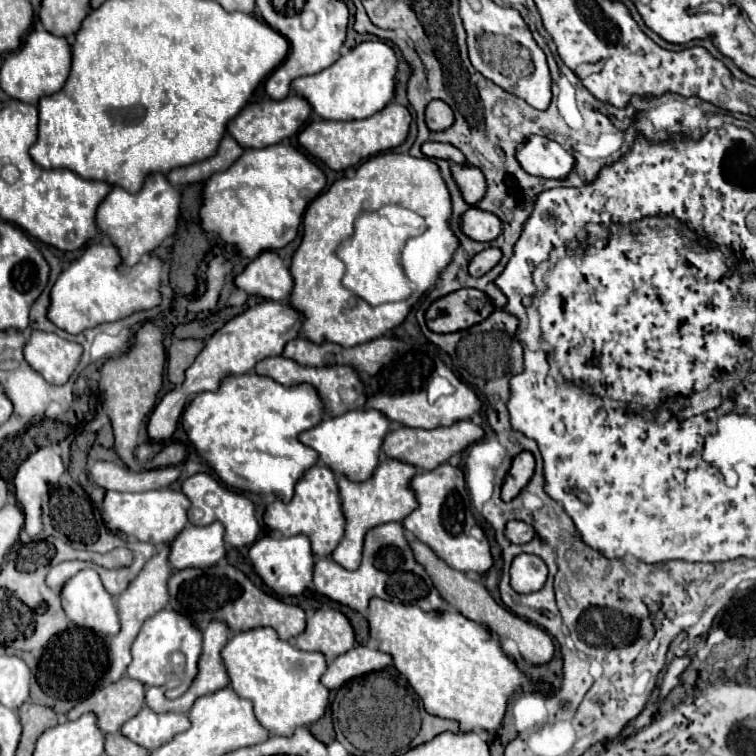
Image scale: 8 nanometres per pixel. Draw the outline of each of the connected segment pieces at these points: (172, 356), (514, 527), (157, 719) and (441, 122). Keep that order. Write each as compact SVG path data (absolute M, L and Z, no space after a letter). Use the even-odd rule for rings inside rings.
M173 340L169 348L169 366L167 374L175 386L181 386L185 380L185 370L195 362L203 350L203 340Z
M511 520L505 528L505 536L513 542L513 544L527 544L533 540L535 536L535 530L533 526L529 526L527 522L521 522L521 520Z
M141 708L141 712L125 722L121 728L123 736L131 738L133 742L145 746L147 750L155 750L167 744L175 734L185 732L191 726L189 716L185 712L165 712L157 714L151 708Z
M433 100L433 102L429 102L429 106L427 106L425 122L427 122L427 128L433 130L433 132L447 130L447 128L453 124L453 110L451 110L445 102Z

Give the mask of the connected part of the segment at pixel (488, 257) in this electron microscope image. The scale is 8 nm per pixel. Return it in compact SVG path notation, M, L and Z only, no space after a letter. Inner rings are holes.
M487 248L487 250L479 252L479 254L471 260L471 264L469 264L469 274L475 276L475 278L487 274L493 266L497 266L497 262L501 260L501 256L503 256L503 252L501 252L499 248Z

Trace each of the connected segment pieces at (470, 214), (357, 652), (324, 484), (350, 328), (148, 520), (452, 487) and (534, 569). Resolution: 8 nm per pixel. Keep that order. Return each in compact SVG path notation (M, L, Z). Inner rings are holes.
M471 206L461 220L463 220L463 232L477 242L491 242L503 230L503 222L493 212L485 212L475 206Z
M357 644L349 652L337 656L329 666L327 672L321 676L321 682L329 688L335 690L343 682L363 676L367 672L377 672L393 664L393 658L381 650L373 650L369 646Z
M315 464L313 468L309 468L303 474L303 478L297 482L293 500L291 502L281 502L281 500L271 502L265 510L263 520L271 530L279 530L283 536L305 534L311 540L313 554L329 556L335 550L345 530L345 516L341 510L339 486L337 486L333 470L321 464Z
M379 154L363 162L353 178L341 178L333 182L329 190L319 194L305 212L303 242L293 254L291 262L291 276L295 280L291 304L305 314L303 330L307 338L313 338L313 342L323 342L329 338L329 342L337 342L341 346L357 346L397 328L423 292L435 286L441 272L451 264L453 254L459 248L459 240L449 226L451 212L451 194L439 166L429 158L413 158L409 154ZM385 204L397 204L417 212L425 218L429 228L423 236L411 238L401 252L403 270L415 284L411 298L403 302L369 306L341 286L345 266L335 256L335 248L349 238L349 234L353 234L353 220L359 212L377 210Z
M173 488L149 490L149 492L107 492L103 500L103 520L111 532L123 532L127 536L135 536L141 542L171 544L173 538L185 528L187 524L187 508L189 500L183 492Z
M445 462L431 472L419 472L411 480L411 488L417 494L419 508L403 520L403 526L413 532L417 540L433 548L433 552L451 568L461 572L477 572L481 576L487 574L487 570L493 566L493 556L485 532L471 514L471 500L465 488L461 468Z
M519 554L511 564L511 586L521 594L537 592L547 580L547 566L535 554Z

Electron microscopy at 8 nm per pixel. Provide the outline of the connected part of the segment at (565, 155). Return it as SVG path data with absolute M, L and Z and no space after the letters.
M545 136L529 138L529 142L517 152L517 160L525 172L553 180L569 178L571 170L575 168L571 150Z

